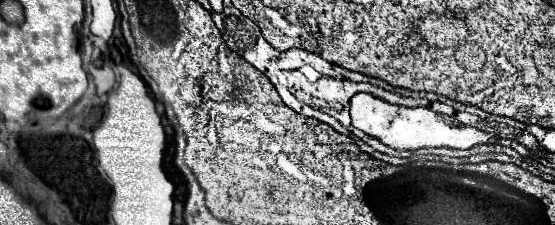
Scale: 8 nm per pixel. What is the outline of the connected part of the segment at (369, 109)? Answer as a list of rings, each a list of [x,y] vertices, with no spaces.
[[[355,94],[351,98],[351,124],[365,132],[367,136],[373,136],[381,140],[383,144],[395,148],[395,150],[419,150],[419,148],[437,148],[437,146],[447,146],[447,148],[459,148],[459,150],[469,150],[477,144],[499,144],[499,146],[511,146],[519,156],[533,158],[533,152],[529,152],[525,146],[517,144],[515,140],[507,138],[491,138],[491,134],[471,128],[471,126],[461,126],[457,120],[437,114],[429,108],[403,108],[403,106],[393,106],[373,94]]]

